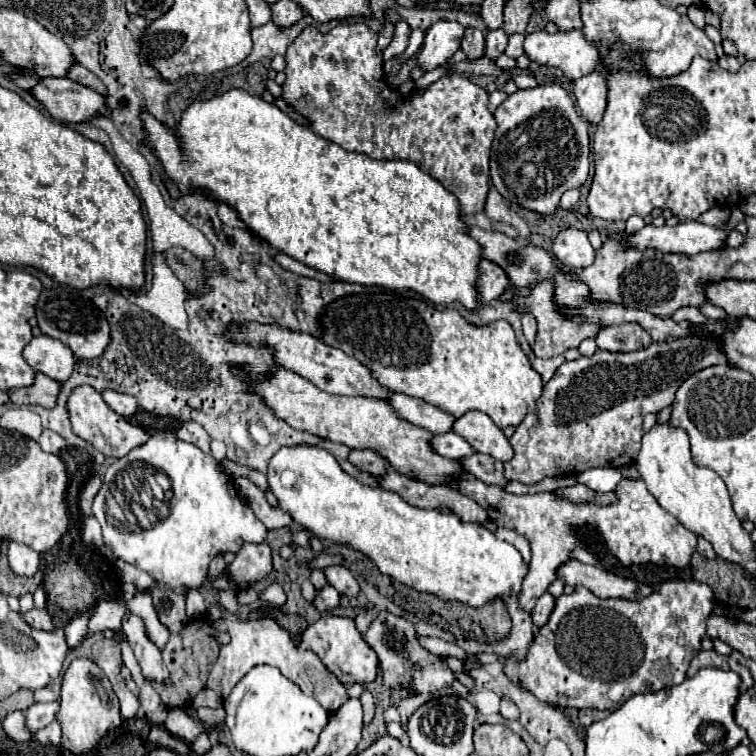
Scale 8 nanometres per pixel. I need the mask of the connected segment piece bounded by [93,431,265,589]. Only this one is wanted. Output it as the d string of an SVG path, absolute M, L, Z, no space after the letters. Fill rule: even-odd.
M157 431L145 445L133 449L125 459L111 465L105 473L105 483L93 501L93 515L103 527L103 541L113 553L117 553L117 559L147 571L157 583L171 589L201 587L207 581L209 563L215 555L227 551L237 553L243 543L263 543L265 539L265 525L241 499L235 483L219 469L219 463L199 447L163 431ZM133 461L141 461L143 477L161 487L161 495L155 497L155 503L169 503L169 515L155 521L151 529L125 531L107 521L105 497L117 471Z

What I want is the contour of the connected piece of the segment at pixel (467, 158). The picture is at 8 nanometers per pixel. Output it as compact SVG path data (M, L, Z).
M363 23L337 25L327 35L321 35L311 27L305 29L285 53L287 79L283 83L283 99L309 119L311 129L317 135L347 151L359 151L373 159L413 161L459 199L461 215L483 211L489 191L489 151L497 129L497 123L487 109L489 95L461 73L441 77L423 93L399 95L395 89L389 89L385 81L383 61L381 55L375 53L375 45L377 35Z

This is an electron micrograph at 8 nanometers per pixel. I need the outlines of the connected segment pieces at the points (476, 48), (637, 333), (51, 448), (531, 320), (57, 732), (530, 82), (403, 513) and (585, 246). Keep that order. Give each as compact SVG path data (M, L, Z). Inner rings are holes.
M465 29L461 49L471 61L483 57L485 55L485 33L479 29Z
M621 323L621 325L611 325L611 327L601 329L595 341L599 349L617 353L617 351L643 349L651 343L651 337L637 323Z
M45 429L45 431L41 433L39 445L41 445L41 449L43 449L45 453L59 453L59 451L65 447L65 439L63 439L59 433Z
M525 311L525 313L521 315L521 319L523 319L523 333L525 333L525 339L533 345L535 333L537 333L537 321L535 321L535 317L533 317L529 311Z
M53 721L51 725L47 725L45 729L37 731L35 733L35 739L41 743L41 745L59 745L61 741L61 725L57 721Z
M515 73L515 75L511 75L511 79L515 81L515 85L517 85L519 89L529 89L529 87L535 87L535 85L537 85L535 77L529 75L529 73Z
M319 445L279 449L269 461L267 479L269 489L279 499L279 507L289 511L293 521L303 525L319 539L347 543L349 547L365 553L375 561L383 575L389 575L407 587L413 587L421 593L431 593L443 601L459 601L475 609L501 597L521 593L521 583L529 571L529 565L523 561L521 553L513 545L497 539L491 531L477 523L461 521L461 517L457 517L455 513L443 513L441 509L419 509L405 503L393 491L359 483L339 467L337 459L327 449ZM287 469L295 473L295 483L291 487L283 487L281 483L281 473Z
M567 227L561 229L549 249L565 267L587 267L595 259L595 249L591 247L587 233Z

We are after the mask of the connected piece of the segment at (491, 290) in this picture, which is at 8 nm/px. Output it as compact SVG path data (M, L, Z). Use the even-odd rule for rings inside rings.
M483 259L481 261L481 281L479 281L481 303L489 303L489 301L501 297L507 287L509 287L509 277L507 277L505 269L493 261Z

